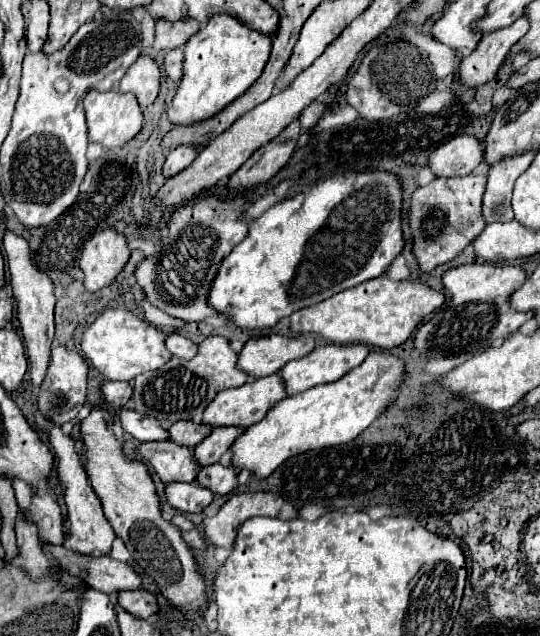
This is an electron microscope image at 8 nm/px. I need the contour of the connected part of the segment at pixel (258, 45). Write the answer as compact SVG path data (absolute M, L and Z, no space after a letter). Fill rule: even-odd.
M226 13L212 15L208 25L186 43L184 77L178 85L174 101L168 107L170 121L176 125L190 125L222 111L260 77L268 61L270 47L272 41L268 35L244 27L238 19Z

